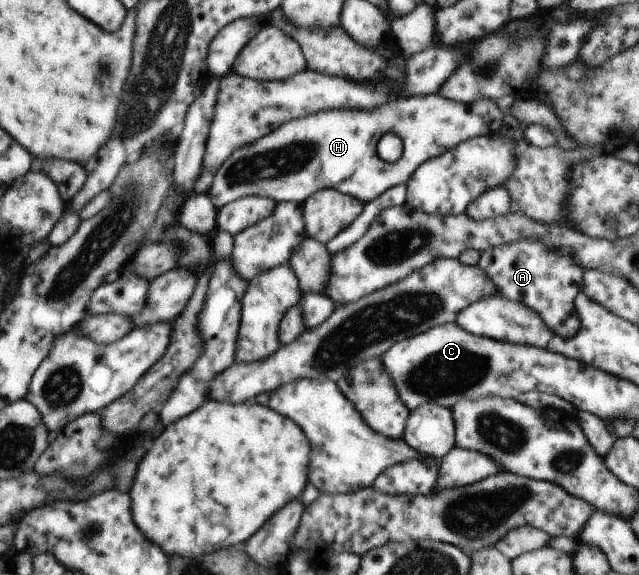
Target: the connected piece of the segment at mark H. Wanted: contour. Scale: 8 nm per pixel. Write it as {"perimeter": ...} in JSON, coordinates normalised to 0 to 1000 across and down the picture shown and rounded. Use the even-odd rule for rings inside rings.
{"perimeter":[[[684,160],[665,167],[621,170],[577,191],[518,191],[496,195],[471,209],[459,207],[404,245],[366,261],[336,301],[326,343],[340,363],[366,348],[399,339],[423,344],[432,353],[459,350],[471,355],[498,330],[513,327],[554,341],[571,355],[587,348],[613,323],[634,322],[646,297],[667,278],[690,271],[725,245],[781,230],[789,202],[775,177],[753,172],[742,179],[726,179],[701,172]],[[606,230],[621,233],[631,247],[629,270],[617,283],[599,280],[593,271],[587,275],[587,254]]]}

